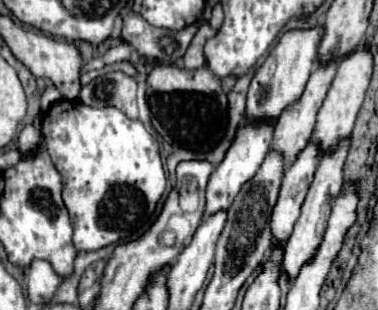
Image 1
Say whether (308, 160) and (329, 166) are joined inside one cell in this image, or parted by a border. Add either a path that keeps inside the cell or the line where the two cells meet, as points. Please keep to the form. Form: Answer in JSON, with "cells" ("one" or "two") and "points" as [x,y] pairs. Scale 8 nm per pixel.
{"cells":"two","points":[[290,238],[294,233],[294,226],[301,214],[302,204],[308,195],[311,183],[314,181],[315,171],[320,163],[319,157]]}

